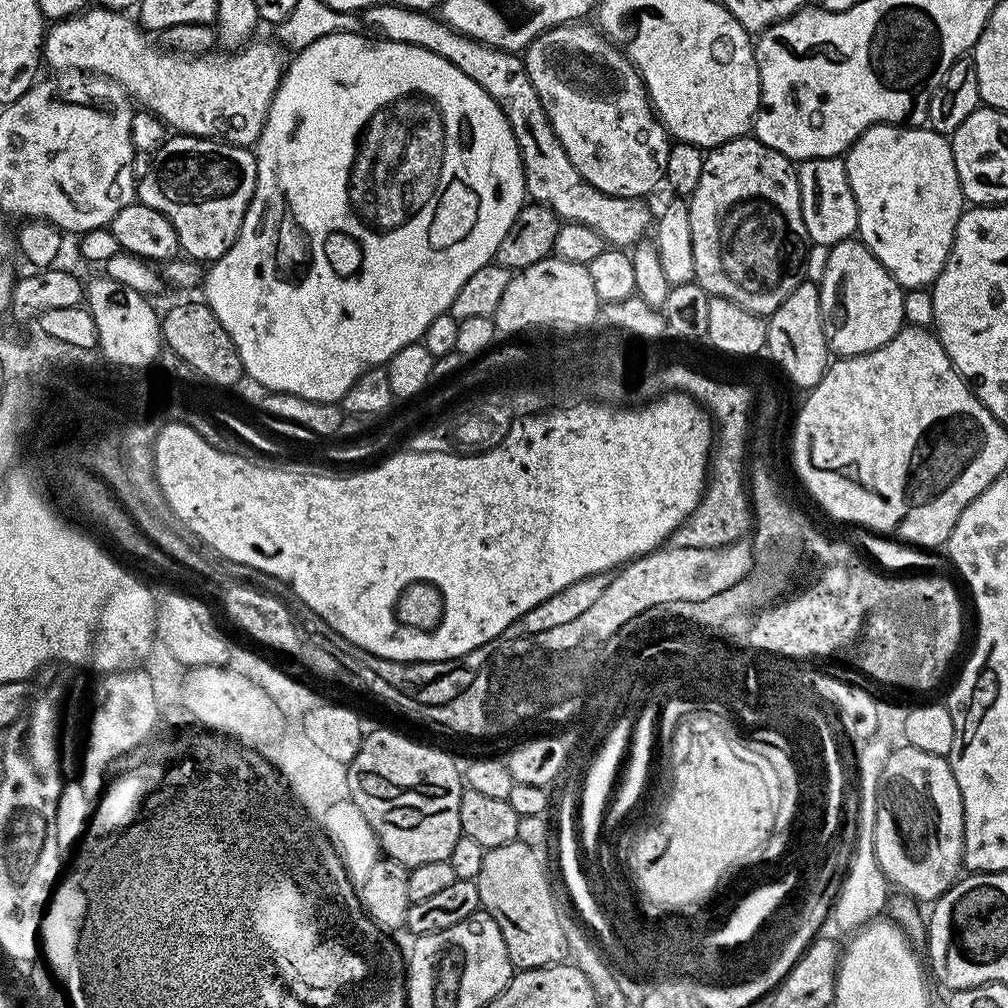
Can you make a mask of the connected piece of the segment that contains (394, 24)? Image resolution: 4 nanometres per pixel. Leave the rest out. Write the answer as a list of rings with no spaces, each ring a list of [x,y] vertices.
[[[379,4],[365,10],[362,20],[367,27],[369,24],[376,31],[373,33],[379,34],[383,39],[393,40],[399,44],[418,46],[422,50],[430,50],[430,54],[438,54],[438,58],[446,58],[446,62],[458,66],[458,70],[462,70],[462,74],[466,74],[466,78],[474,78],[474,82],[478,82],[478,86],[482,86],[482,90],[486,90],[486,94],[490,94],[494,98],[494,102],[498,102],[502,114],[506,114],[506,118],[510,122],[512,133],[520,147],[520,157],[524,167],[524,191],[535,203],[544,204],[550,210],[554,210],[554,214],[560,217],[561,221],[590,226],[590,230],[594,230],[604,239],[605,245],[614,248],[628,250],[645,239],[647,232],[644,231],[647,228],[649,231],[654,220],[654,212],[648,209],[649,201],[644,198],[622,198],[606,194],[602,190],[590,186],[590,182],[586,182],[586,178],[582,178],[582,174],[578,174],[578,170],[574,170],[574,162],[570,162],[570,158],[566,158],[566,150],[562,150],[562,142],[558,142],[554,128],[550,126],[550,120],[546,118],[546,112],[542,110],[538,92],[534,90],[534,82],[530,82],[530,74],[526,74],[526,66],[519,55],[504,52],[501,48],[491,48],[489,44],[478,42],[474,38],[454,30],[435,15],[415,12],[402,6]]]

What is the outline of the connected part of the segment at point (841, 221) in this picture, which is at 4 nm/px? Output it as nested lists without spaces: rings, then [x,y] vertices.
[[[831,156],[799,161],[796,177],[802,202],[802,222],[806,222],[809,241],[829,249],[833,244],[853,239],[858,232],[858,202],[854,202],[854,190],[850,190],[850,178],[843,159]]]

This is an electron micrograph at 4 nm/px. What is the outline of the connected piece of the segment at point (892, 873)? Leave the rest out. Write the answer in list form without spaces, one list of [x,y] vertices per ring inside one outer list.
[[[911,746],[892,750],[877,784],[876,858],[893,889],[917,902],[935,902],[956,883],[964,863],[964,811],[962,794],[947,759]]]

